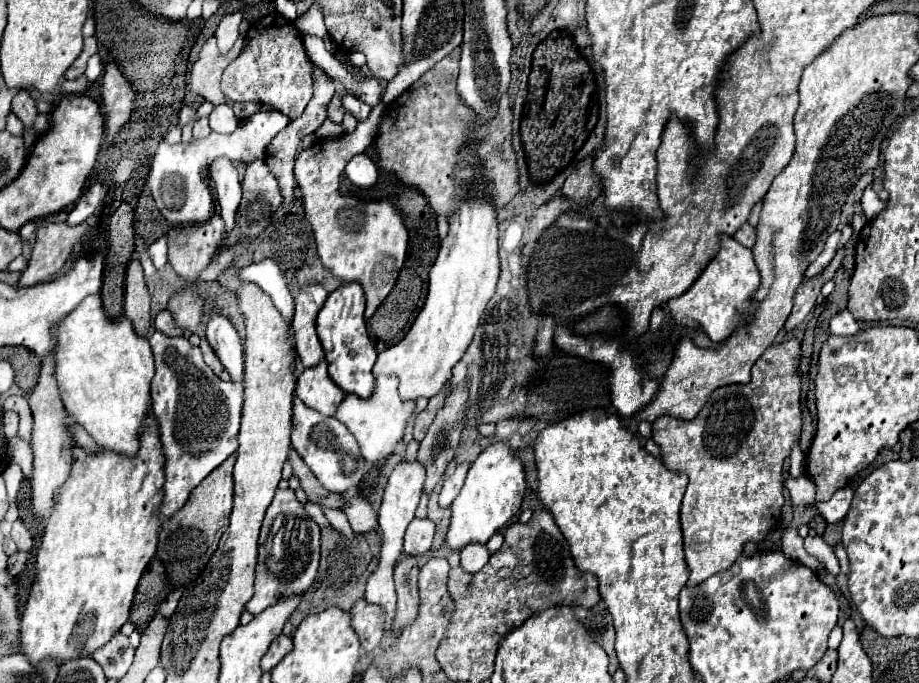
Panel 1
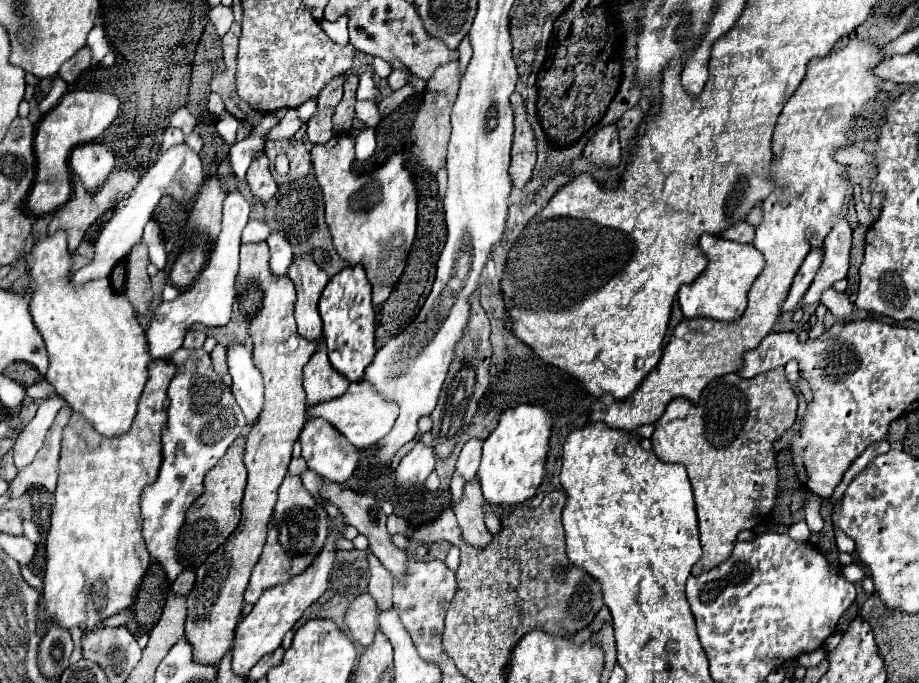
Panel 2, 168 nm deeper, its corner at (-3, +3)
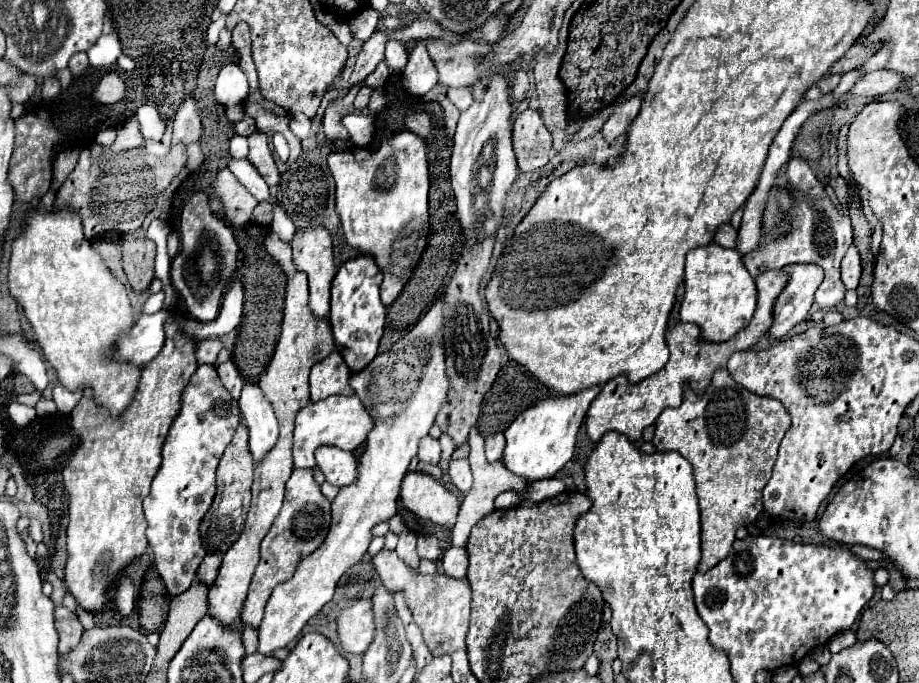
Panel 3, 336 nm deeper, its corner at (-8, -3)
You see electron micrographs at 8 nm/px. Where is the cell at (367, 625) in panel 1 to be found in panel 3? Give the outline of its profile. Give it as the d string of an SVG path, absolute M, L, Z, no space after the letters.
M358 600L354 606L344 608L338 618L338 638L346 652L364 654L374 638L372 602Z

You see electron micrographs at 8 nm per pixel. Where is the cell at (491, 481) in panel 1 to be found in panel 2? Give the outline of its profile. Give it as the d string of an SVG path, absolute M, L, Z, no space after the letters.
M519 404L515 408L509 408L501 416L499 426L483 442L481 466L477 472L477 482L481 486L487 504L499 508L511 508L515 504L523 504L535 494L545 474L543 464L549 452L551 426L553 418L543 408L531 404Z

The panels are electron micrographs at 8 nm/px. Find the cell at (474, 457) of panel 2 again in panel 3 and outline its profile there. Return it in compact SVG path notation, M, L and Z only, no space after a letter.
M492 434L486 438L486 460L496 462L500 460L500 454L504 452L504 434Z

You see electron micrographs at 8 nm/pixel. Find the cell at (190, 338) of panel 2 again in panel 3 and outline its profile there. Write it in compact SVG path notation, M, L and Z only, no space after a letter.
M204 340L204 342L200 342L198 354L196 354L198 364L214 364L218 354L220 354L220 350L222 350L222 342L220 340Z

